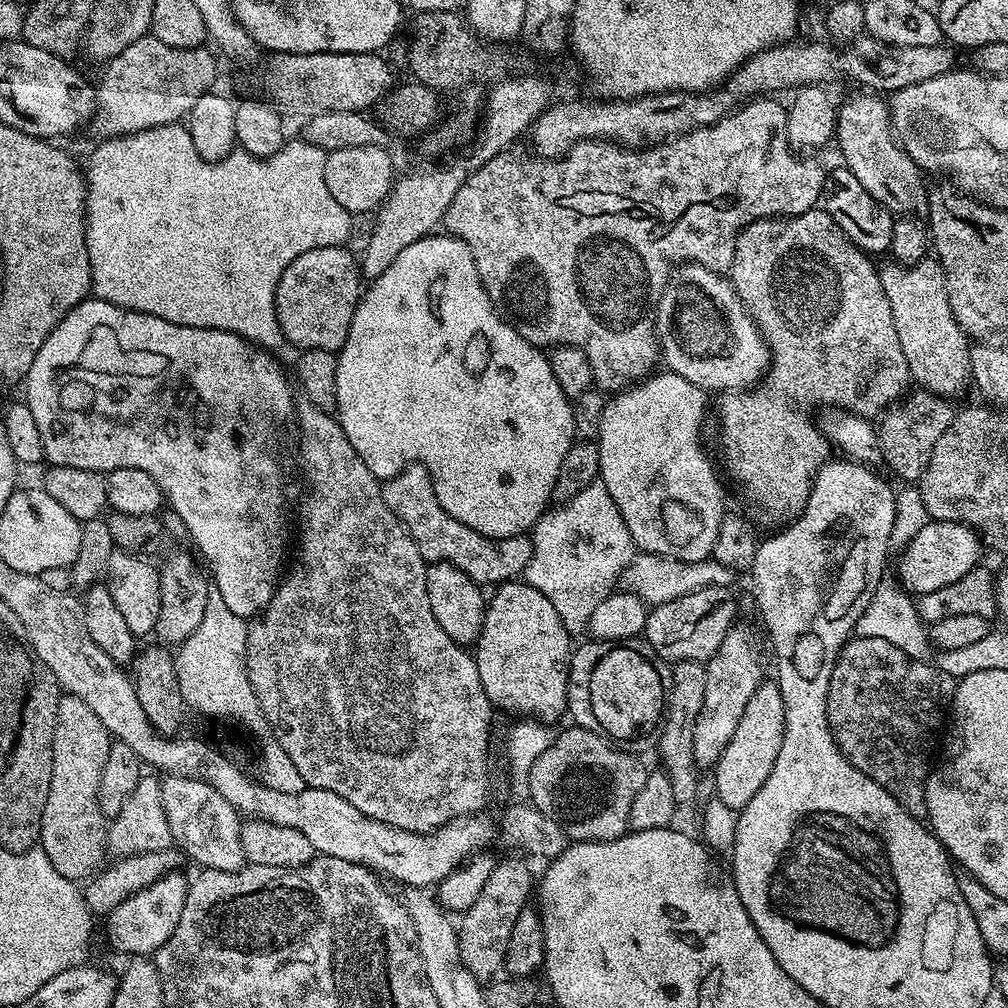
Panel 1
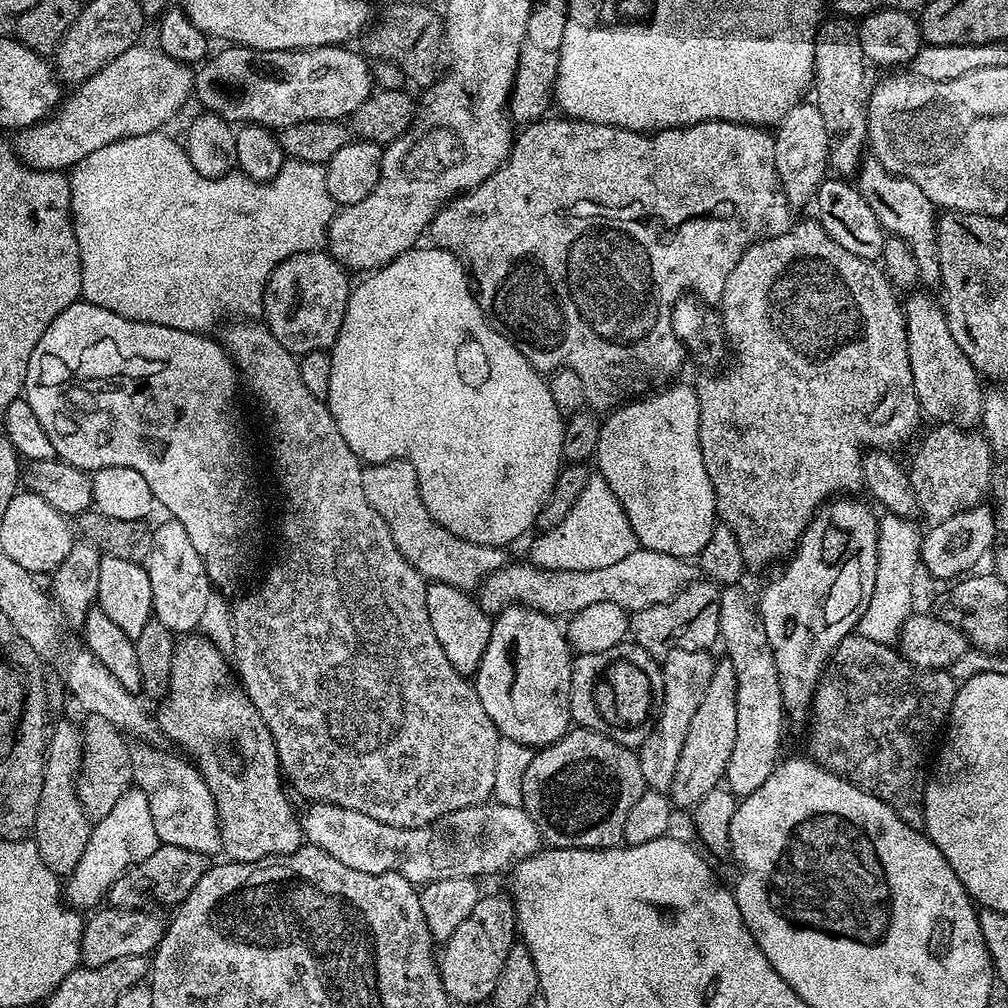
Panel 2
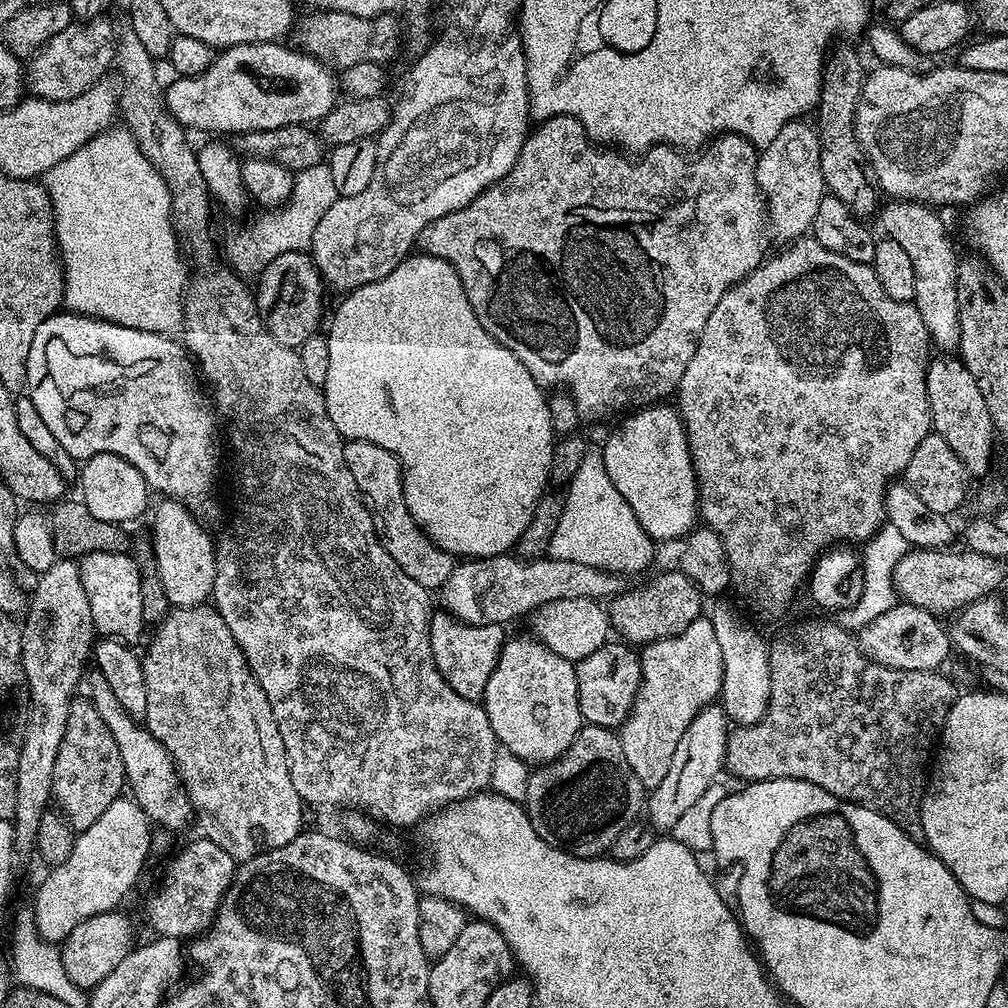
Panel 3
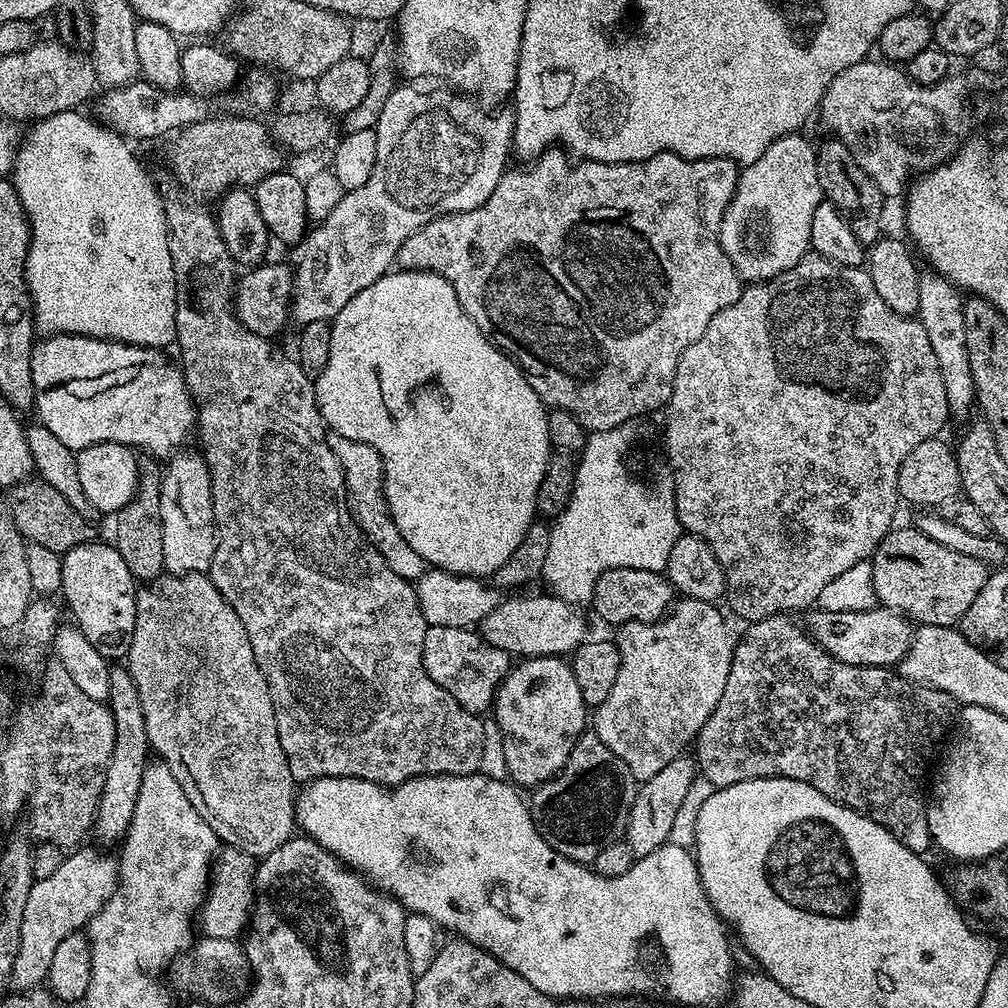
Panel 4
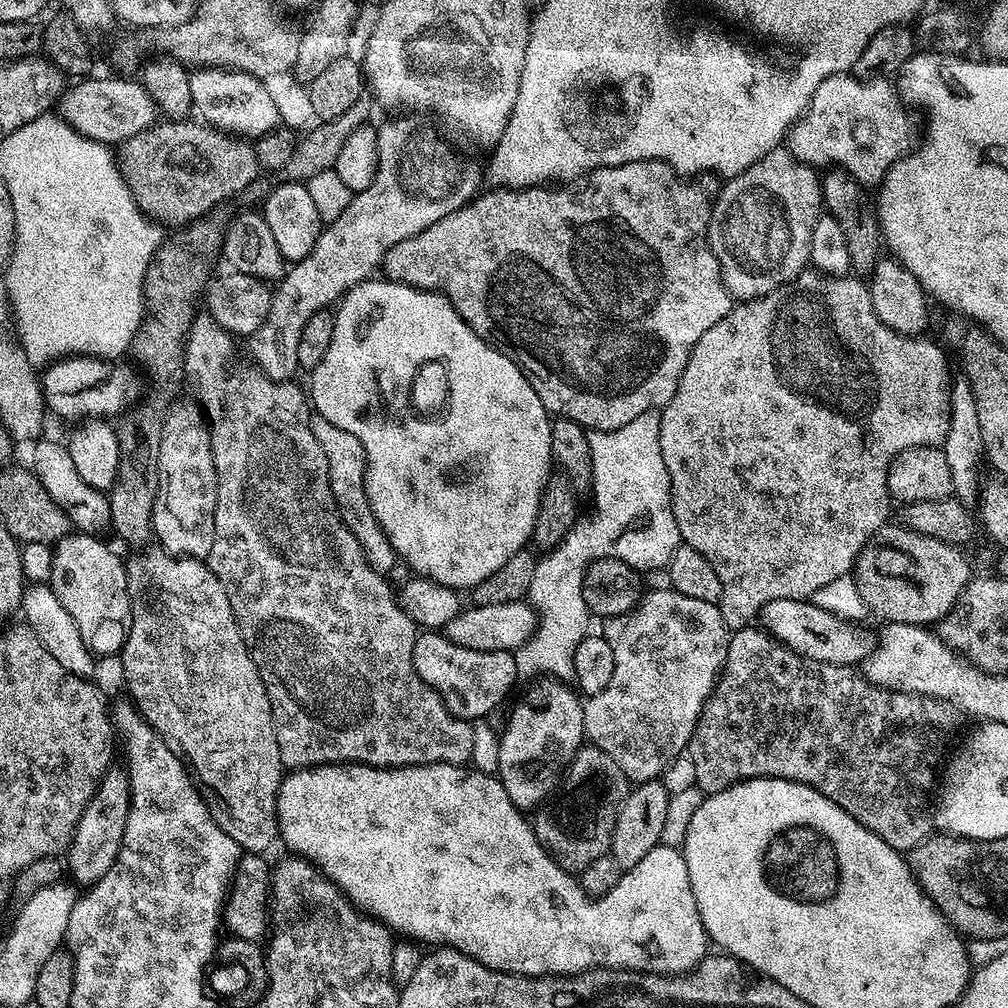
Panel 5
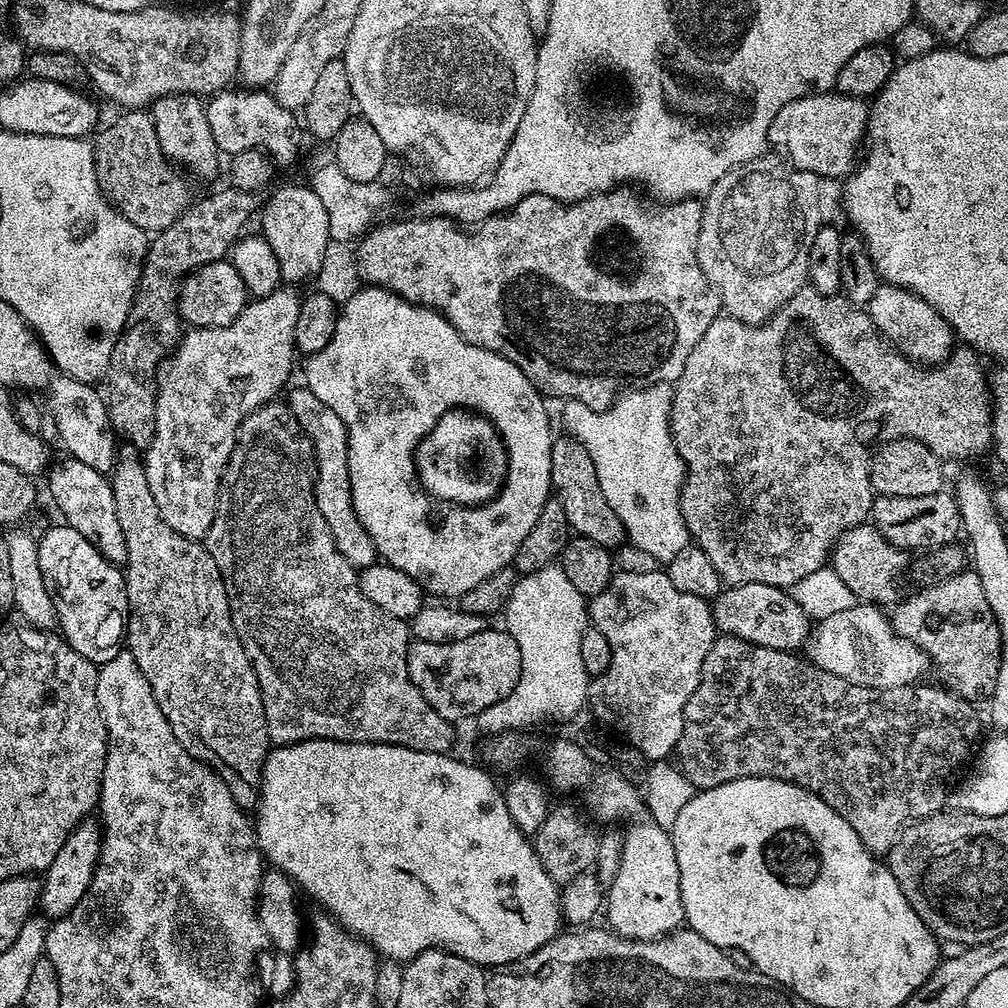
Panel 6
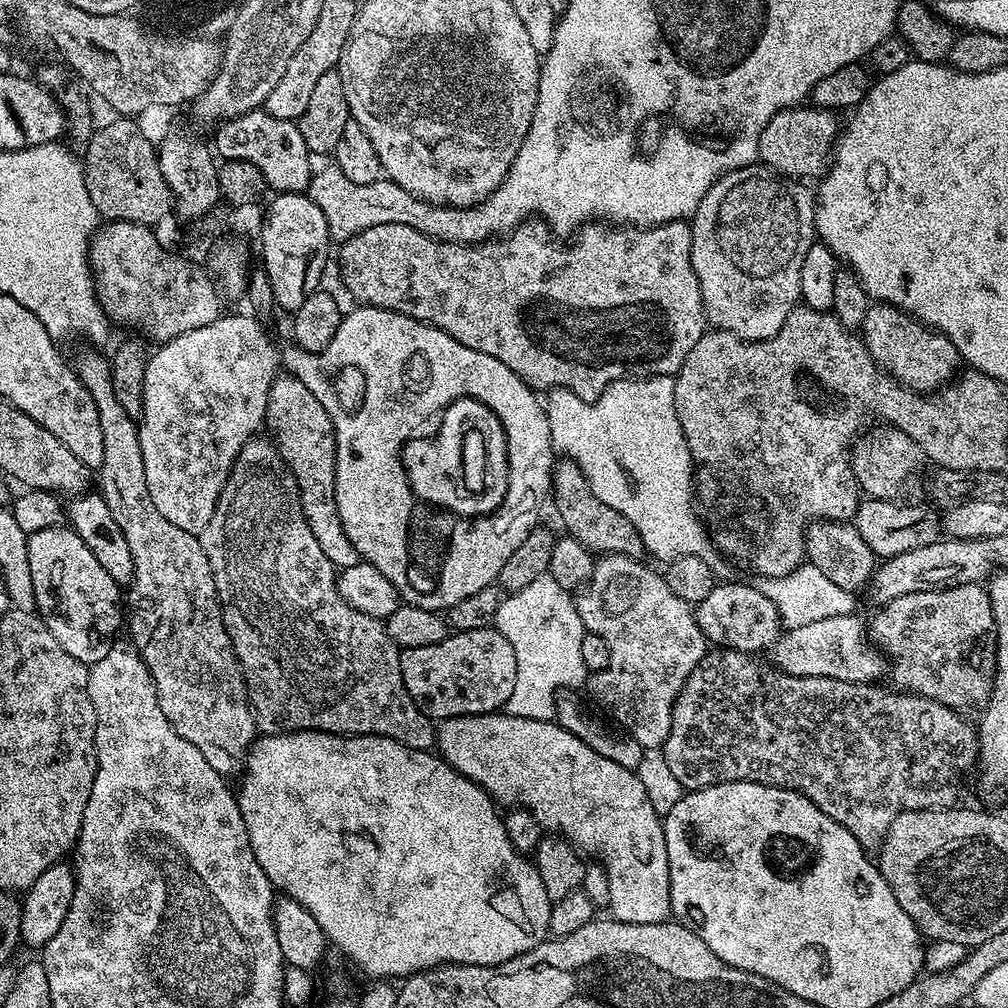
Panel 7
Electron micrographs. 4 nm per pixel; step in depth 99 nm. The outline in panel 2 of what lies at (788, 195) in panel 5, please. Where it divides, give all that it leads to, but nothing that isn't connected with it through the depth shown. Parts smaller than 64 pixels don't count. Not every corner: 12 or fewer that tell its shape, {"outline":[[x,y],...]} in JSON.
{"outline":[[795,104],[774,135],[788,203],[815,201],[830,168],[826,118]]}

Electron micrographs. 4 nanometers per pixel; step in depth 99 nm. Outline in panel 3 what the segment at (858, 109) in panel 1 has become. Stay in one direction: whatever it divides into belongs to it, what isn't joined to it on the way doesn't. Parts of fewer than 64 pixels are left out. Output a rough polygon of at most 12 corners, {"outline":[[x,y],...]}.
{"outline":[[914,200],[878,220],[914,266],[914,303],[941,353],[960,347],[958,263]]}

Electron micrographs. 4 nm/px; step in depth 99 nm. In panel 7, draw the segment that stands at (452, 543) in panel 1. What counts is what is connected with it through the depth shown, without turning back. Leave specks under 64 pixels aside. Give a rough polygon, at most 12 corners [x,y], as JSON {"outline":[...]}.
{"outline":[[277,375],[266,428],[300,509],[338,570],[361,563],[334,498],[336,443],[322,402]]}

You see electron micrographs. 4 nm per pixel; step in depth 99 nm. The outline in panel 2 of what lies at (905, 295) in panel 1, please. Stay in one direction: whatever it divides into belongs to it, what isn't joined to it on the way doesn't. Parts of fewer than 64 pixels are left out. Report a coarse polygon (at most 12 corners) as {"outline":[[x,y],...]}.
{"outline":[[903,301],[920,411],[979,425],[985,389],[943,307]]}

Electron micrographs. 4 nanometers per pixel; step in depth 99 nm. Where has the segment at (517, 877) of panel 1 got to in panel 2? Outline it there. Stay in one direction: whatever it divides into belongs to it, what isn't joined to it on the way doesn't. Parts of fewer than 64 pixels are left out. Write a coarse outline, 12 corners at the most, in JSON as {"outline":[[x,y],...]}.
{"outline":[[481,895],[442,944],[449,1001],[487,1001],[517,936],[507,895]]}

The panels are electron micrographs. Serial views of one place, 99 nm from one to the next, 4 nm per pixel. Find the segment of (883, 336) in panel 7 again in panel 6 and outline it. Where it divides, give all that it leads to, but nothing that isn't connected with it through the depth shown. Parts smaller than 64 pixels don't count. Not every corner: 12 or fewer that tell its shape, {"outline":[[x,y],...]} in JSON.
{"outline":[[881,283],[869,318],[907,360],[943,364],[958,337],[918,294]]}

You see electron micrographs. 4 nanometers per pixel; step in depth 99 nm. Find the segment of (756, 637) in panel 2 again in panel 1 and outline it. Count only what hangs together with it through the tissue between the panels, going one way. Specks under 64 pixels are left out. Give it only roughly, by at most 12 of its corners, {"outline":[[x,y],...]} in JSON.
{"outline":[[775,681],[746,704],[714,765],[715,795],[737,812],[769,777],[784,737]]}

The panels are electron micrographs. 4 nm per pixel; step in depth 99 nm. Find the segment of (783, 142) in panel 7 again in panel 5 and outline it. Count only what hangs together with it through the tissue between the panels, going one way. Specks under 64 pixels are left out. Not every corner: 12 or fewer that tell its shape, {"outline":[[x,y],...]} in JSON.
{"outline":[[839,72],[786,147],[817,170],[879,185],[909,151],[887,79]]}

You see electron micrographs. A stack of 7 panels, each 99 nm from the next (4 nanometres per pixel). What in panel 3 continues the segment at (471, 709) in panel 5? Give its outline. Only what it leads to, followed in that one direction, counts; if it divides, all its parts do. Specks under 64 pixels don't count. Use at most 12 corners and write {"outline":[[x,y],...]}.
{"outline":[[430,619],[430,650],[442,678],[479,701],[494,674],[505,629]]}

